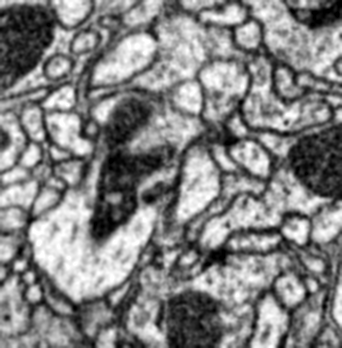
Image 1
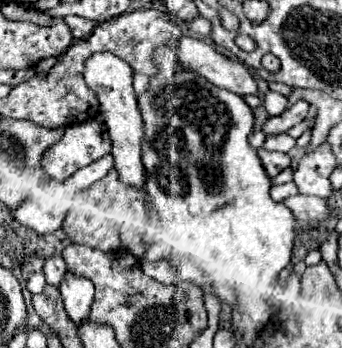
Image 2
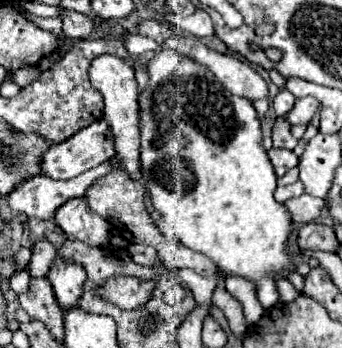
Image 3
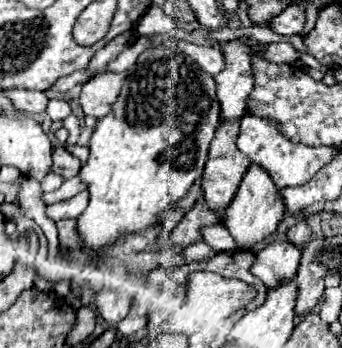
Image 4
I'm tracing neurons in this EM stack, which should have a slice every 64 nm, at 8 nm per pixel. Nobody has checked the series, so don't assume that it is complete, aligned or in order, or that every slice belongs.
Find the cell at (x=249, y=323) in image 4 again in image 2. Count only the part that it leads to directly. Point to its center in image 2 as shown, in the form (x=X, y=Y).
(x=100, y=346)

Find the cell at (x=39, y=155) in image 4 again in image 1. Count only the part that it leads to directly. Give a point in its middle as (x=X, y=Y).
(x=21, y=195)

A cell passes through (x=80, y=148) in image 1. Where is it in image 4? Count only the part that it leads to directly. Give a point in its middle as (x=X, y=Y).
(x=32, y=101)

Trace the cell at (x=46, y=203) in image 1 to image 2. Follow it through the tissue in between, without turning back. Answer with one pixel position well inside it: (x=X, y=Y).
(x=285, y=191)

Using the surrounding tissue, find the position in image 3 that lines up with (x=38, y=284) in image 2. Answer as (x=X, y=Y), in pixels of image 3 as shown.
(x=26, y=283)

